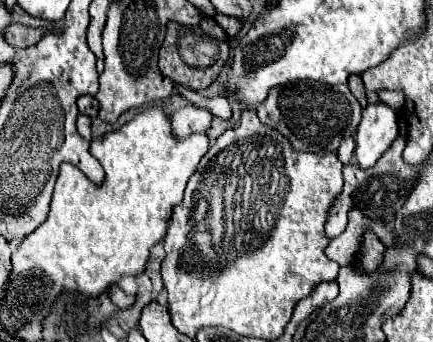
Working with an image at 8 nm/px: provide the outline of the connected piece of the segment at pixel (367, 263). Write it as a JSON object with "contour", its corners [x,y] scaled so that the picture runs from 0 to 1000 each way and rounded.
{"contour":[[[843,673],[838,690],[834,690],[834,713],[829,713],[829,731],[824,731],[824,749],[820,749],[820,784],[829,784],[829,795],[866,795],[875,784],[875,772],[885,772],[885,743],[889,743],[894,719],[871,702],[871,690],[857,678],[857,673]]]}

